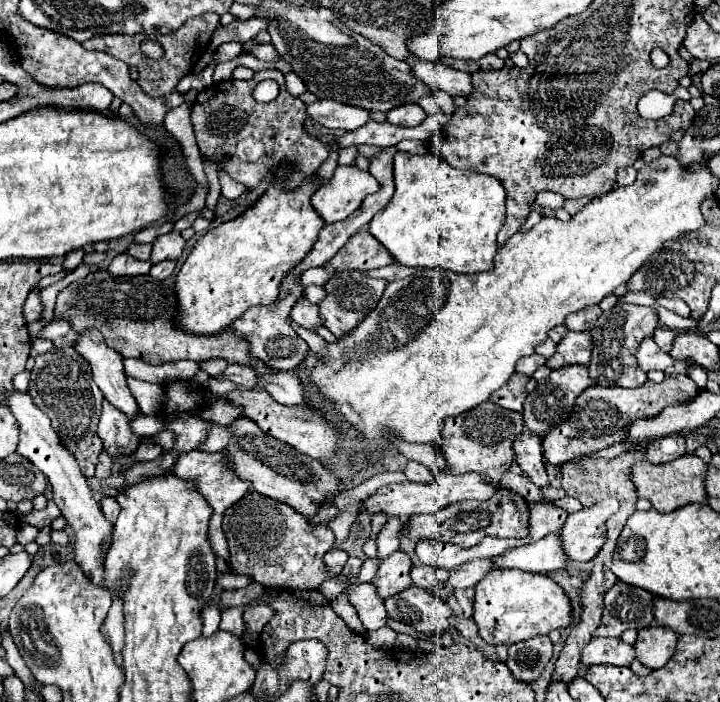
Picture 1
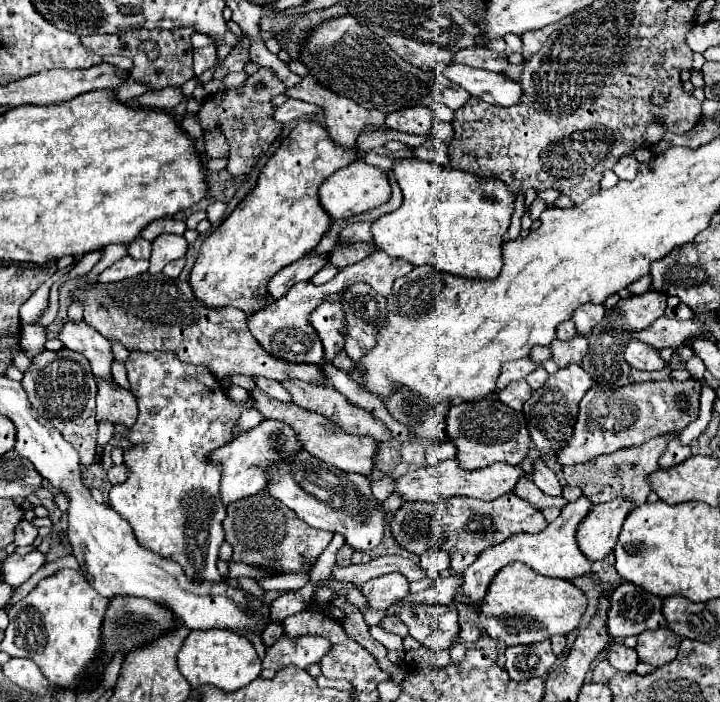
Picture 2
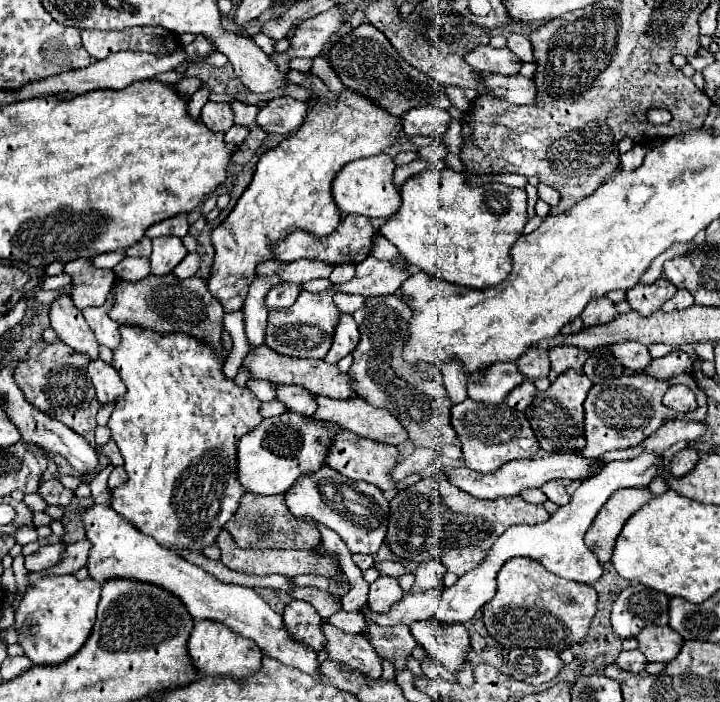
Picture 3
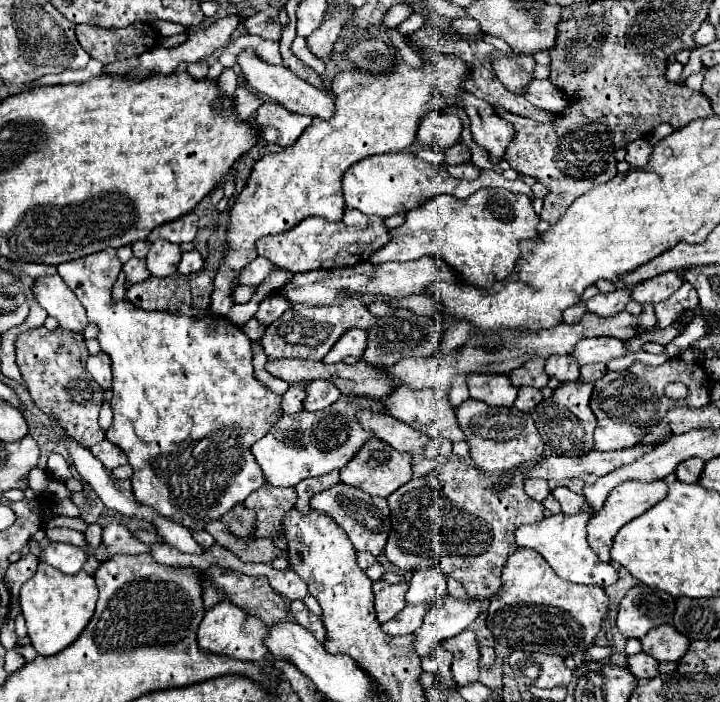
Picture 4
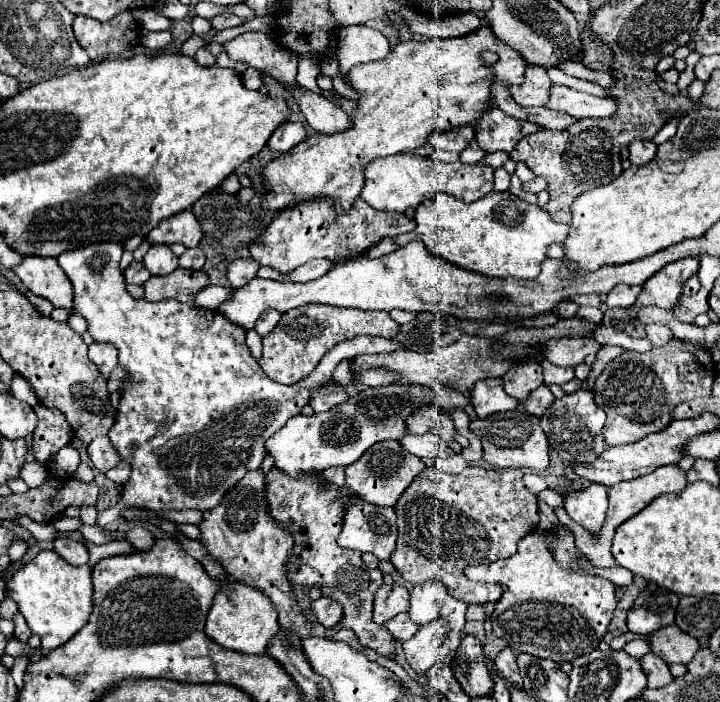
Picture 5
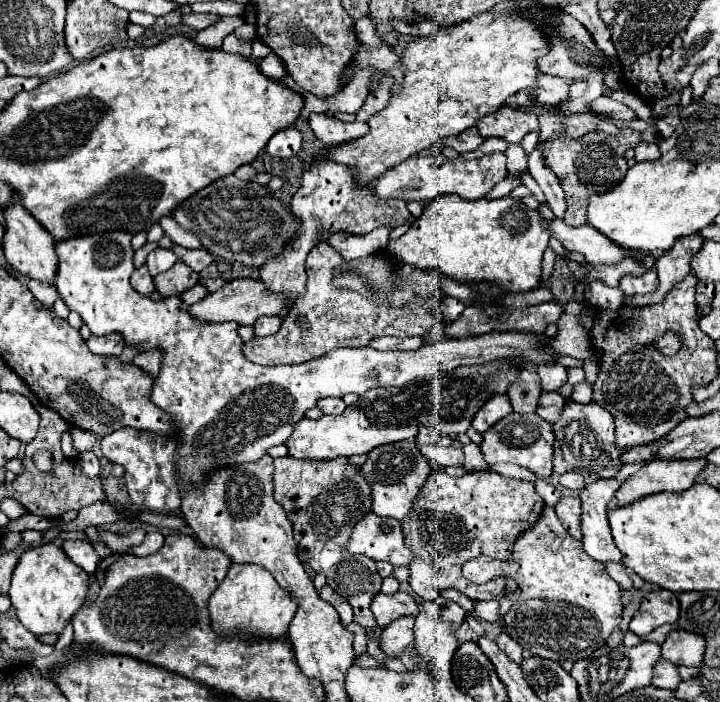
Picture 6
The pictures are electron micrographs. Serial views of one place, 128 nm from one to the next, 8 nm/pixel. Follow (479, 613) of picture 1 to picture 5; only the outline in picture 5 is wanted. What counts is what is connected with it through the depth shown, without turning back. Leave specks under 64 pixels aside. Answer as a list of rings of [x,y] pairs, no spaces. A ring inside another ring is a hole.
[[[532,532],[520,540],[514,556],[488,566],[468,566],[466,576],[470,580],[504,584],[504,596],[496,602],[490,622],[494,634],[502,638],[514,654],[526,652],[556,662],[576,660],[578,656],[594,652],[604,636],[616,610],[614,584],[558,568],[550,550],[544,546],[544,540]]]

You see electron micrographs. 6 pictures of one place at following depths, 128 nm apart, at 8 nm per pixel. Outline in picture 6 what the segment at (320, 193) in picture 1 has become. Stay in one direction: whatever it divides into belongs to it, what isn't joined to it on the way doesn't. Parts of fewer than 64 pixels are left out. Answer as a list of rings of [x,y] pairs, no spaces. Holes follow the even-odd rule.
[[[488,154],[480,160],[464,160],[464,158],[454,158],[448,160],[444,156],[410,156],[408,160],[388,168],[374,186],[374,194],[382,200],[390,198],[400,198],[406,202],[420,200],[420,202],[430,202],[440,194],[458,194],[464,200],[478,200],[484,198],[500,180],[508,176],[504,160],[500,160],[498,154]]]

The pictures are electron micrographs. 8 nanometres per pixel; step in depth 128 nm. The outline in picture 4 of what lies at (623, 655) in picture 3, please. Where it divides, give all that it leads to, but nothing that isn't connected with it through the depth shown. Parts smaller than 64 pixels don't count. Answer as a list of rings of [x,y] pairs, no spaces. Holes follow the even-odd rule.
[[[644,652],[628,656],[626,666],[636,678],[654,678],[658,674],[658,662],[652,656],[646,656]]]

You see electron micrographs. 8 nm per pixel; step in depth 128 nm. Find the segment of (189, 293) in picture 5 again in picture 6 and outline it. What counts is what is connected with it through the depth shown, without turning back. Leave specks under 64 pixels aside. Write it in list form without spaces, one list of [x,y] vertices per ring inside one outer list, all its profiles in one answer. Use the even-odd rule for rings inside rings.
[[[178,260],[170,270],[156,276],[154,284],[156,284],[158,294],[174,296],[174,294],[184,294],[188,288],[196,286],[198,280],[200,280],[200,274]]]

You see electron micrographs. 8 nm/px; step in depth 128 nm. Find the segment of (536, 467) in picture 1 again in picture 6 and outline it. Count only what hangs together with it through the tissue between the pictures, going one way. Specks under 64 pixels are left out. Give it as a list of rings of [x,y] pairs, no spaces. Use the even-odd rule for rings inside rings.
[[[636,462],[636,464],[626,464],[620,468],[620,472],[616,472],[614,478],[600,478],[592,484],[588,484],[586,488],[582,488],[580,492],[580,500],[582,500],[582,514],[580,514],[580,528],[582,528],[582,544],[584,544],[584,550],[588,552],[588,556],[592,556],[594,560],[598,562],[622,562],[622,554],[620,550],[616,548],[614,540],[612,540],[612,534],[610,534],[610,526],[608,526],[608,508],[610,508],[610,502],[614,500],[614,494],[616,490],[620,488],[620,484],[632,476],[644,462]]]

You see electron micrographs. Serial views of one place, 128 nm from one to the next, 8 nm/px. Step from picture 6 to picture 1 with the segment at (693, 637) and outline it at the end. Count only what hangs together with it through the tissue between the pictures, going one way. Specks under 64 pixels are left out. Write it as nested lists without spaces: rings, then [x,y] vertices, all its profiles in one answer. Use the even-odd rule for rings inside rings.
[[[652,624],[644,630],[638,630],[638,638],[634,644],[636,658],[648,666],[648,668],[662,668],[670,658],[676,648],[678,634],[672,632],[670,628]]]

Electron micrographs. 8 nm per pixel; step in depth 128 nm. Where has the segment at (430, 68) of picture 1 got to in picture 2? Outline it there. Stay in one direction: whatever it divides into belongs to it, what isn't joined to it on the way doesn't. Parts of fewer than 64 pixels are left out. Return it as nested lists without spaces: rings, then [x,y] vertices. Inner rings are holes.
[[[448,64],[446,68],[436,70],[440,76],[464,88],[470,96],[478,96],[480,100],[496,106],[512,106],[520,100],[522,88],[518,82],[508,80],[504,74],[478,70],[462,64]]]

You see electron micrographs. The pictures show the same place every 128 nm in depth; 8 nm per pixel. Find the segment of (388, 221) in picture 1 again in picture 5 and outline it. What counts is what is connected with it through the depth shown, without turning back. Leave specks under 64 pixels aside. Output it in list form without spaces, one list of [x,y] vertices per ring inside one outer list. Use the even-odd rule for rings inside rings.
[[[490,192],[470,204],[448,194],[438,194],[416,208],[414,220],[416,228],[412,232],[394,238],[400,248],[418,238],[430,252],[442,256],[450,264],[492,278],[512,276],[532,280],[540,274],[546,248],[552,242],[560,242],[558,234],[568,234],[568,226],[552,222],[546,210],[534,204],[516,208],[516,196],[510,192]]]

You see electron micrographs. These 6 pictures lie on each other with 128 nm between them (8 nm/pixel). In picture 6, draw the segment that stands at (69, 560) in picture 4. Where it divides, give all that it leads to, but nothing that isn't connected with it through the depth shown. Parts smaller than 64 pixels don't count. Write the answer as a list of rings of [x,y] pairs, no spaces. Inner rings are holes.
[[[64,540],[62,550],[70,556],[72,562],[76,562],[86,572],[94,572],[100,562],[100,556],[94,552],[92,544],[86,540]]]

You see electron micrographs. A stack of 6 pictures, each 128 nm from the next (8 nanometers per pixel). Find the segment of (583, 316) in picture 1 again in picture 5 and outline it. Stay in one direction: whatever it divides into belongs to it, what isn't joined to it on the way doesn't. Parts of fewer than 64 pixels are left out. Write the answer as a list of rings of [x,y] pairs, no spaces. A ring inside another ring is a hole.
[[[616,284],[604,298],[604,304],[608,308],[630,308],[636,302],[636,296],[640,294],[642,286],[626,286]]]

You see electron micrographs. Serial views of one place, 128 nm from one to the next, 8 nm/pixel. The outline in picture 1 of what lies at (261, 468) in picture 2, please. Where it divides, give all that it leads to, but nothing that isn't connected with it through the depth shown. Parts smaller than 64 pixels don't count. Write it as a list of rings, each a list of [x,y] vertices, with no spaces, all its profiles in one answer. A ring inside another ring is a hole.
[[[192,450],[192,452],[186,452],[186,454],[180,454],[174,462],[172,468],[166,470],[166,474],[170,476],[178,476],[178,478],[184,478],[186,482],[192,482],[196,486],[196,490],[208,500],[210,508],[212,508],[212,516],[210,516],[210,526],[208,526],[208,544],[212,544],[212,550],[216,552],[216,556],[222,556],[224,560],[228,560],[228,544],[226,544],[226,538],[224,538],[224,532],[220,528],[222,524],[222,514],[226,508],[230,508],[234,502],[238,502],[250,488],[248,482],[240,480],[234,472],[228,472],[228,468],[222,464],[220,460],[220,454],[208,454],[208,452],[198,452],[198,450]]]

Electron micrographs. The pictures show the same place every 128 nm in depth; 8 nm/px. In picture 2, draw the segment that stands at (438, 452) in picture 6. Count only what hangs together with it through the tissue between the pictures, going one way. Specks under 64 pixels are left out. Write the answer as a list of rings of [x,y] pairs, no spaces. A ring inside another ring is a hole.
[[[286,380],[286,382],[280,382],[292,396],[292,402],[298,404],[300,408],[304,410],[310,410],[310,412],[318,412],[322,416],[326,416],[328,420],[336,420],[336,424],[340,428],[344,428],[344,432],[348,434],[364,434],[364,436],[372,436],[374,440],[378,442],[384,442],[384,440],[390,440],[390,432],[388,428],[378,422],[370,412],[350,404],[336,388],[328,386],[328,384],[304,384],[302,380]]]

